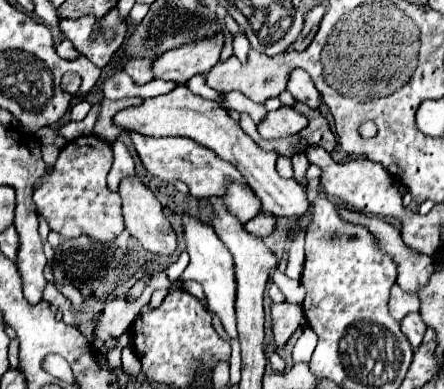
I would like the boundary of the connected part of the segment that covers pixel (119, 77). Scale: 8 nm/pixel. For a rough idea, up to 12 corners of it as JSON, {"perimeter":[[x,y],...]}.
{"perimeter":[[123,71],[103,79],[107,99],[155,97],[169,93],[177,83],[151,81],[137,85]]}

